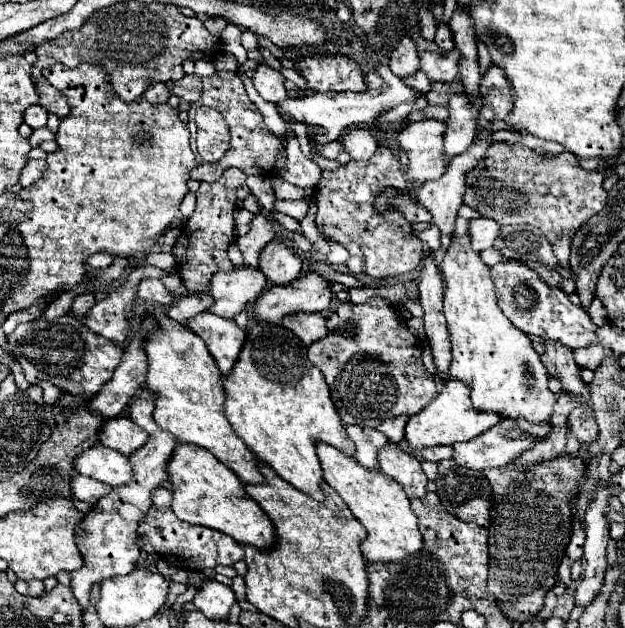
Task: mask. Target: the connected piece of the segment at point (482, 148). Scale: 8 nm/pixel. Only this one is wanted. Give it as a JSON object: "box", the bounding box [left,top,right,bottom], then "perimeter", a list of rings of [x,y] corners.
{"box":[417,132,491,236],"perimeter":[[[479,132],[477,138],[475,138],[475,144],[469,146],[463,154],[455,156],[455,158],[449,162],[445,174],[443,174],[439,180],[423,182],[423,184],[419,186],[419,190],[417,190],[417,200],[419,200],[419,204],[425,206],[425,208],[431,212],[431,216],[433,216],[433,226],[437,226],[437,228],[441,230],[441,234],[451,236],[453,230],[455,230],[455,218],[457,218],[459,206],[463,204],[463,190],[465,190],[463,174],[465,174],[467,170],[471,170],[471,166],[475,166],[475,162],[479,162],[479,158],[485,158],[487,148],[489,148],[489,144],[491,144],[489,136],[491,136],[491,132]]]}

